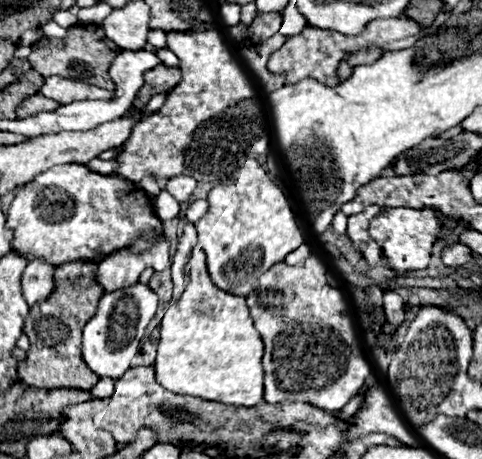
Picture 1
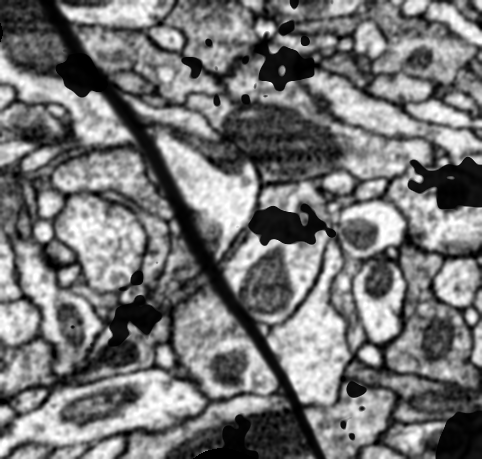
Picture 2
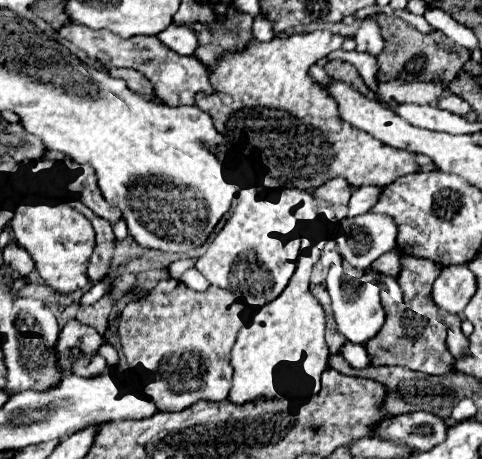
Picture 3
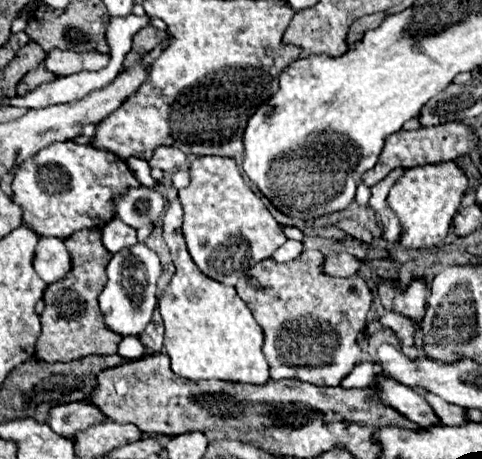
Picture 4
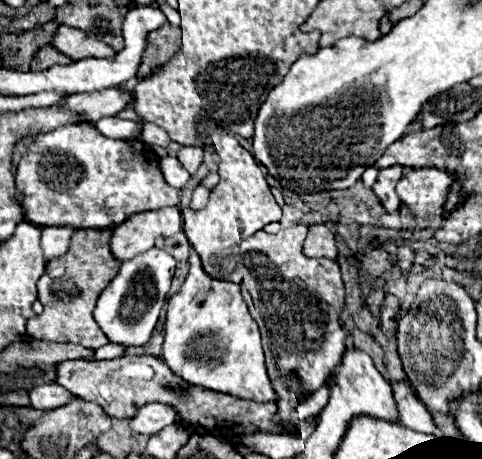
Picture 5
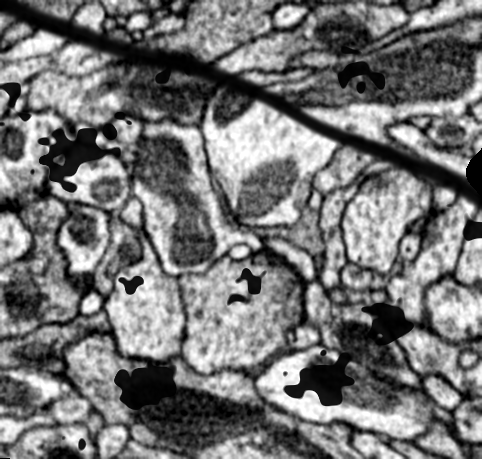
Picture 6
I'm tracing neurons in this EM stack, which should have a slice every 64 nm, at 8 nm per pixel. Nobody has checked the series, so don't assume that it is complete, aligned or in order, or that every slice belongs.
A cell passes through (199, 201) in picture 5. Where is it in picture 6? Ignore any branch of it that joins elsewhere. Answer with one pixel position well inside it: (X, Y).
(146, 317)

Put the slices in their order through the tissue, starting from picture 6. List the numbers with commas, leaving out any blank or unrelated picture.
6, 2, 3, 4, 1, 5

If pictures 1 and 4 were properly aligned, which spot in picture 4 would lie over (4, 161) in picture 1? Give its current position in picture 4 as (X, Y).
(0, 139)

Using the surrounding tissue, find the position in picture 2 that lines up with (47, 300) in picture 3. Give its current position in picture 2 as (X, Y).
(92, 297)

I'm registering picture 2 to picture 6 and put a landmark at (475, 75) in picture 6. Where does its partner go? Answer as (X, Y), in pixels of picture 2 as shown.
(1, 60)

